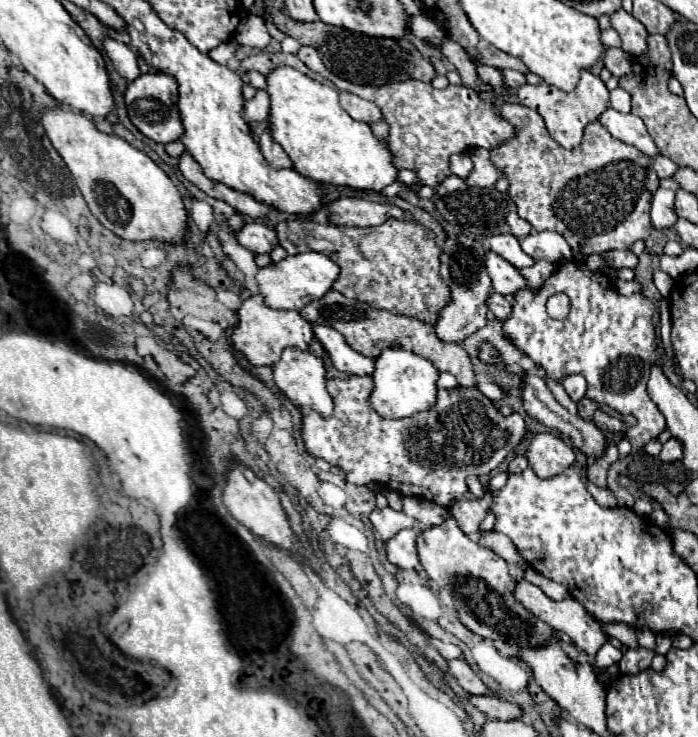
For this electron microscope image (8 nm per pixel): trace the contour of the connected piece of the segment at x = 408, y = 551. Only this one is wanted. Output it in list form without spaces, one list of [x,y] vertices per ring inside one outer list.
[[[405,528],[399,530],[391,540],[385,542],[387,546],[387,560],[399,568],[413,570],[419,564],[417,550],[415,550],[415,538],[417,530],[415,528]]]

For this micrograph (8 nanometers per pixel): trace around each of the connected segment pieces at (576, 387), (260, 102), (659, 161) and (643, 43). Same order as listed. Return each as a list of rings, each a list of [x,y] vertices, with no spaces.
[[[573,374],[573,376],[567,376],[567,378],[563,380],[563,388],[565,388],[565,392],[569,394],[569,398],[571,398],[573,402],[579,402],[579,400],[585,396],[587,382],[585,382],[585,378],[583,378],[581,374]]]
[[[257,90],[255,98],[243,104],[243,118],[249,126],[265,120],[269,116],[269,96],[265,90]]]
[[[659,154],[659,156],[653,156],[653,168],[655,172],[659,174],[659,178],[671,178],[675,172],[677,172],[677,164],[671,162],[667,156]]]
[[[619,8],[619,12],[611,14],[611,24],[619,32],[623,50],[629,56],[641,56],[647,50],[647,30],[645,26],[633,18],[633,14]]]

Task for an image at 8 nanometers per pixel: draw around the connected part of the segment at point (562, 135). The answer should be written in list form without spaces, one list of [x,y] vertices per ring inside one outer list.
[[[589,70],[581,72],[579,84],[571,92],[559,92],[559,88],[551,88],[549,84],[541,84],[541,86],[525,84],[517,90],[517,96],[519,96],[523,106],[533,108],[541,114],[541,118],[545,122],[545,128],[549,130],[551,138],[563,148],[575,148],[583,138],[583,128],[589,122],[597,120],[597,116],[603,114],[605,108],[609,106],[607,86],[603,84],[603,80],[599,76],[591,74]]]

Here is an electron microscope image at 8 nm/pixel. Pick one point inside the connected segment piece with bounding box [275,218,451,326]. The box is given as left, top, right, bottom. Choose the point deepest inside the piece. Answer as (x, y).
(395, 266)

